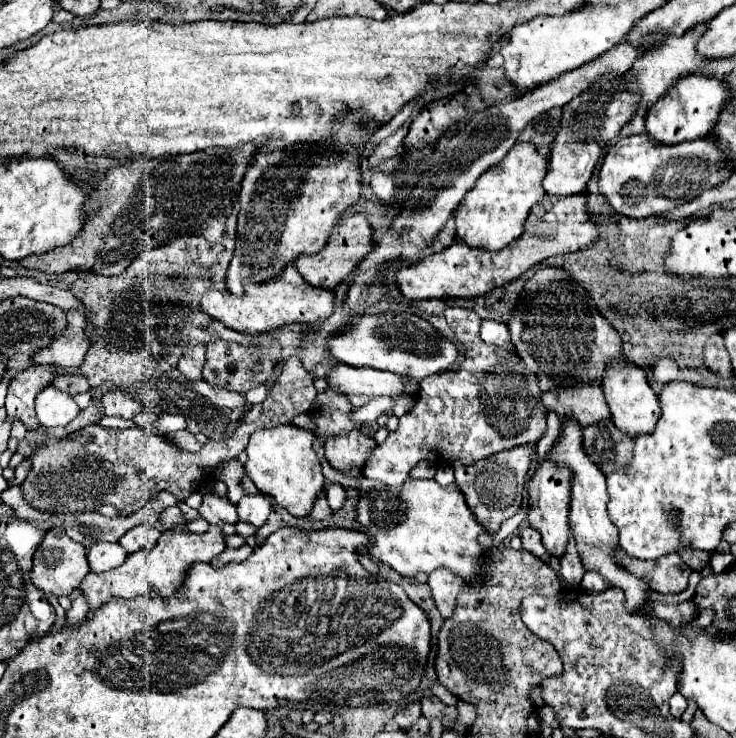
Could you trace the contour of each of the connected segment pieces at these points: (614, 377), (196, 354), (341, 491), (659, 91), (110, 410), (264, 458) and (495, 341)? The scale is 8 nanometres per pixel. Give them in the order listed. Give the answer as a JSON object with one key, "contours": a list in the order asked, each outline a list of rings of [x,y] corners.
{"contours":[[[[626,359],[608,363],[604,381],[602,381],[602,389],[606,395],[606,403],[610,407],[612,413],[612,423],[622,431],[628,433],[628,437],[638,437],[638,435],[646,435],[654,431],[656,421],[660,419],[660,405],[658,405],[658,397],[652,391],[652,387],[646,381],[646,373],[628,363]]],[[[194,345],[178,363],[178,369],[180,373],[186,377],[186,379],[202,379],[202,367],[204,367],[204,361],[206,361],[206,349],[202,345]]],[[[332,484],[326,489],[326,499],[332,511],[338,511],[344,505],[345,496],[346,491],[340,484]]],[[[700,23],[700,25],[696,25],[694,29],[690,29],[688,33],[684,33],[682,37],[672,37],[672,35],[668,35],[668,37],[662,39],[662,43],[660,43],[658,47],[654,47],[654,49],[648,51],[648,53],[644,53],[644,57],[636,59],[636,65],[634,65],[624,77],[626,77],[628,87],[630,87],[632,91],[640,91],[640,93],[642,93],[642,101],[640,101],[638,111],[646,113],[648,107],[650,107],[656,99],[660,99],[660,97],[672,87],[672,83],[674,83],[678,77],[690,75],[690,73],[694,73],[698,67],[710,63],[710,59],[700,57],[700,55],[696,53],[696,39],[700,37],[700,33],[704,33],[704,29],[706,29],[706,25]]],[[[112,389],[112,391],[104,393],[102,403],[104,403],[106,415],[120,415],[124,419],[132,419],[136,413],[140,413],[146,407],[140,399],[136,399],[134,395],[126,393],[122,389]]],[[[280,425],[276,429],[260,429],[252,433],[246,447],[248,461],[244,467],[252,483],[294,517],[306,517],[312,511],[318,495],[324,491],[324,475],[312,443],[312,431],[298,429],[294,425]]],[[[482,321],[482,329],[480,329],[480,335],[484,341],[488,341],[490,345],[496,345],[500,349],[506,349],[506,351],[514,351],[514,345],[510,341],[510,333],[508,333],[508,327],[498,323],[498,321]]]]}

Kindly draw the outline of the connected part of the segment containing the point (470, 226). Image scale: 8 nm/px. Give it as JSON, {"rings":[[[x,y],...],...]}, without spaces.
{"rings":[[[516,143],[508,155],[494,167],[490,167],[476,181],[464,201],[456,209],[458,237],[474,249],[498,251],[518,239],[524,231],[524,221],[532,207],[546,195],[542,179],[546,175],[546,159],[536,151],[534,145]]]}

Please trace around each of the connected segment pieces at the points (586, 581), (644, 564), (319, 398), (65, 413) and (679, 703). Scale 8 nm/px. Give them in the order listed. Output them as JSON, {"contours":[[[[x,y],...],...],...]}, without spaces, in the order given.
{"contours":[[[[586,573],[580,585],[586,593],[600,593],[602,589],[608,589],[610,583],[600,573]]],[[[622,549],[616,551],[614,561],[628,569],[634,577],[642,579],[652,591],[658,593],[682,593],[688,587],[688,577],[692,569],[682,561],[680,555],[668,555],[654,561],[642,561],[630,557]]],[[[326,389],[318,393],[310,405],[308,415],[316,425],[316,439],[324,443],[334,435],[344,435],[350,431],[362,431],[362,423],[350,419],[352,405],[344,393],[336,393],[334,389]]],[[[46,387],[36,395],[36,415],[42,427],[64,427],[76,419],[80,407],[72,399],[72,395],[58,391],[54,387]]],[[[676,693],[676,695],[670,699],[670,713],[672,713],[676,719],[680,719],[682,713],[684,713],[684,709],[686,709],[686,699],[684,699],[680,693]]]]}

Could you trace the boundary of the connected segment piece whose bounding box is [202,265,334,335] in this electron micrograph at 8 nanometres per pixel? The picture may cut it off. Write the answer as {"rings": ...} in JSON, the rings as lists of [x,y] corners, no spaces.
{"rings":[[[288,265],[284,273],[278,279],[272,279],[264,285],[246,285],[246,291],[242,297],[232,297],[230,293],[210,289],[202,297],[202,311],[210,317],[222,321],[228,329],[240,331],[240,333],[268,333],[272,329],[290,325],[290,323],[322,323],[332,315],[334,305],[334,293],[330,289],[320,289],[308,285],[298,269],[294,265]]]}

